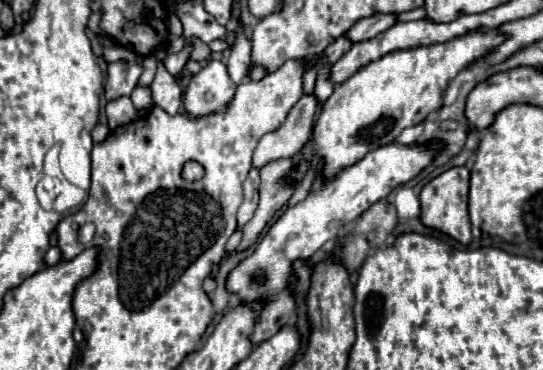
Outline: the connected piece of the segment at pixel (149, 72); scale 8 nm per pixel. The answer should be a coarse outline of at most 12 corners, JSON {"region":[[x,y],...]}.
{"region":[[153,55],[138,56],[144,71],[138,80],[140,86],[149,86],[157,71]]}

